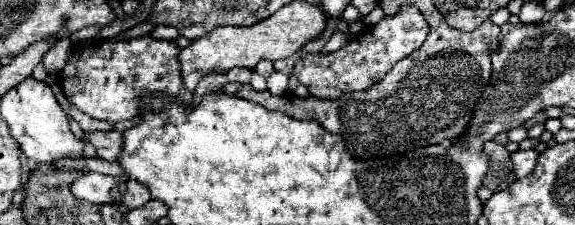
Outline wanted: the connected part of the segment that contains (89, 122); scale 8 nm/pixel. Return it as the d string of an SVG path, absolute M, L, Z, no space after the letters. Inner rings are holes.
M78 110L78 114L74 116L74 120L80 124L80 128L82 128L84 132L94 132L94 130L112 130L112 128L114 128L114 124L92 120L92 118L88 118L84 112L80 112L80 110Z

